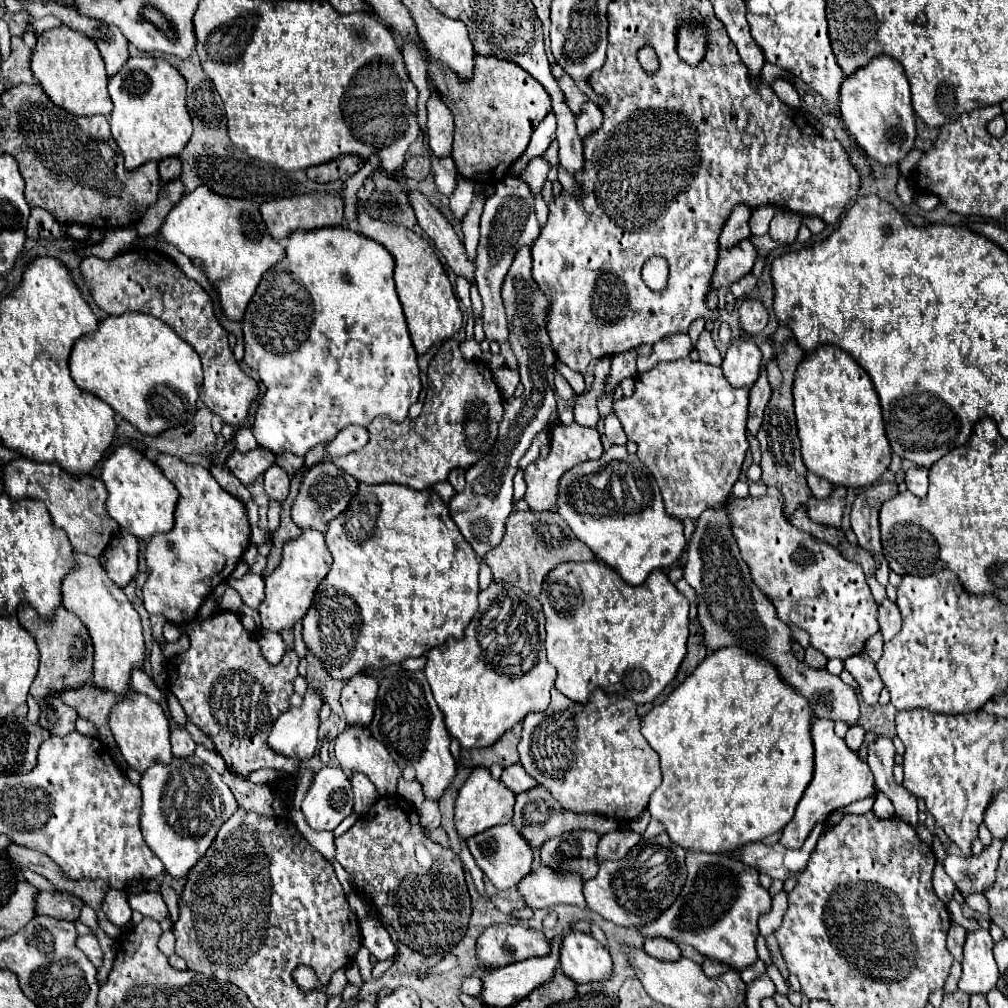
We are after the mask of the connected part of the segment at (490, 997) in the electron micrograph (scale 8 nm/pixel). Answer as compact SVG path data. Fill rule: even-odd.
M558 933L550 943L552 943L552 951L546 957L534 957L534 959L526 959L526 961L518 961L514 965L506 965L500 969L494 969L490 973L482 973L482 981L484 981L484 993L482 993L482 1001L488 1007L512 1007L514 1003L522 1001L522 997L528 997L534 989L538 989L538 985L544 985L544 981L550 981L550 977L554 977L554 971L558 967L558 957L560 957L560 947L562 947L562 937L564 933Z

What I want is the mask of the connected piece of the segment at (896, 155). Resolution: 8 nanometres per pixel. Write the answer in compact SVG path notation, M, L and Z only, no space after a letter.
M874 57L864 69L842 81L840 113L860 149L880 165L896 165L914 149L916 123L912 93L902 65L892 57Z

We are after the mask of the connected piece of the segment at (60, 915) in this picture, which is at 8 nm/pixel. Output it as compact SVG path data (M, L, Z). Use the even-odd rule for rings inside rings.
M40 891L36 897L36 915L48 915L54 919L66 919L66 921L76 921L80 917L82 901L76 895L70 893L48 893Z

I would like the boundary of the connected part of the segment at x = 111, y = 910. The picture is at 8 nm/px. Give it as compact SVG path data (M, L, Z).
M110 889L108 895L104 897L102 911L106 913L108 921L112 925L116 925L116 927L124 927L132 917L132 909L130 909L130 905L126 901L126 893L116 891L116 889Z

